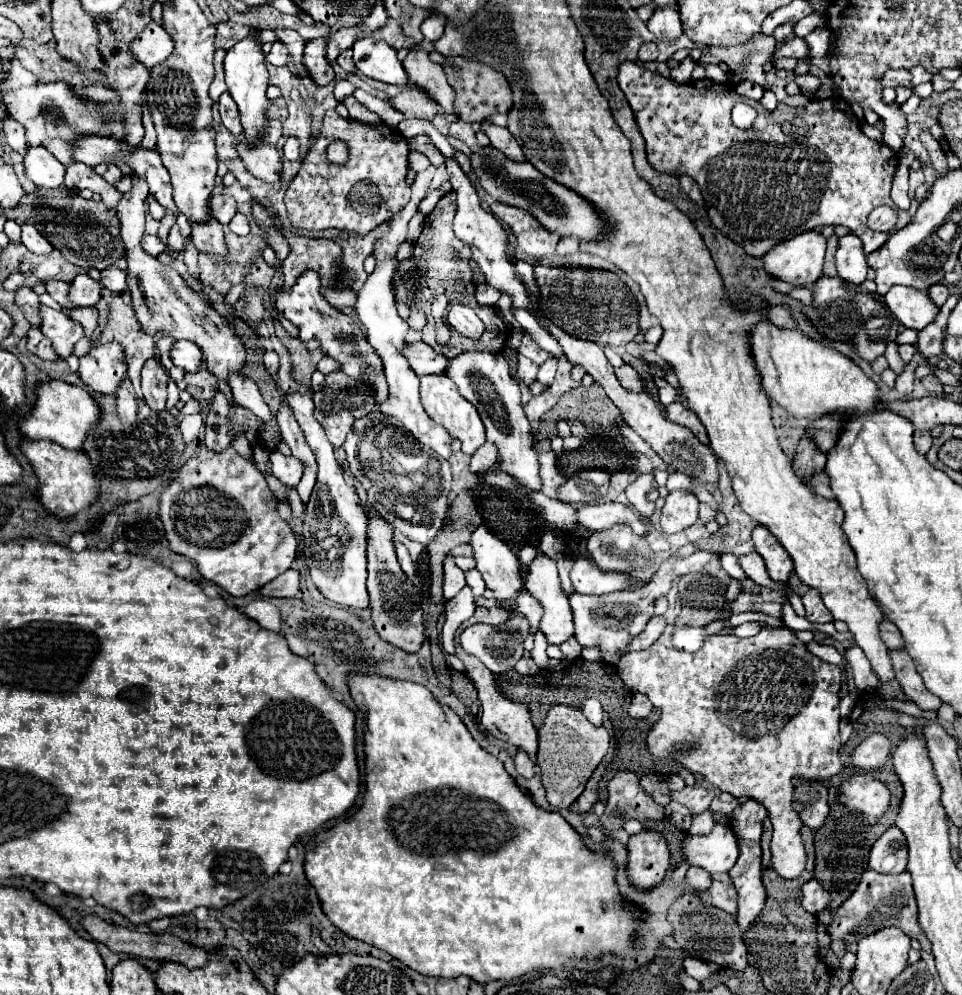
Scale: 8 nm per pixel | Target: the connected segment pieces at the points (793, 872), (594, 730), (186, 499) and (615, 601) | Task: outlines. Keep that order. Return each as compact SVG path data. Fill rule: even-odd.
M762 624L762 630L752 636L752 638L738 638L738 636L726 636L726 638L706 638L704 646L694 652L694 654L688 654L688 652L678 652L678 650L668 650L666 646L662 644L652 644L650 648L646 650L640 650L640 652L630 652L626 654L620 664L618 664L618 674L620 678L624 680L624 684L632 690L632 692L642 692L650 698L650 702L662 710L662 716L660 720L654 724L652 732L648 734L648 748L654 756L662 758L662 760L678 760L682 762L684 768L688 768L690 772L694 774L702 774L716 790L720 792L728 792L736 798L740 796L748 796L756 802L760 802L766 810L768 810L768 816L770 816L770 822L772 822L772 828L774 828L774 834L772 834L772 844L770 844L770 850L772 850L772 866L774 870L782 876L782 878L798 878L806 866L806 852L804 852L804 844L802 844L802 838L800 838L800 828L804 826L800 822L800 816L798 812L792 808L792 798L794 798L794 786L792 786L792 780L794 778L802 778L802 780L816 780L816 782L824 782L840 772L870 772L870 770L878 770L886 764L886 758L890 754L890 740L886 734L880 734L880 732L874 732L870 736L866 736L858 746L856 750L850 754L850 764L842 764L840 758L838 758L838 750L840 750L840 734L838 734L838 722L840 722L840 710L838 710L838 692L840 692L840 668L834 666L834 664L828 664L824 660L820 660L818 656L814 656L806 644L802 640L798 640L798 636L788 628L788 626L780 626L780 628L772 628L770 624ZM680 744L688 744L690 750L688 752L682 752L682 754L676 754L674 748L680 748Z
M556 704L548 710L542 728L538 728L538 754L536 756L538 756L538 766L542 770L542 786L548 790L546 798L552 806L568 808L584 792L584 786L586 786L588 778L592 776L594 768L600 764L600 760L604 758L604 754L608 750L608 742L610 742L610 736L606 732L606 728L604 726L594 726L584 716L584 712L580 708Z
M202 448L192 456L180 470L178 478L160 496L160 518L164 522L170 548L194 560L206 580L218 584L232 596L246 596L260 590L264 584L286 572L298 552L298 538L280 518L278 502L268 488L264 474L244 460L234 448L224 452Z
M698 550L688 558L678 558L678 560L664 560L658 568L658 572L654 574L654 578L644 584L640 590L622 590L622 592L612 592L612 594L602 594L602 596L594 596L594 594L578 594L574 592L570 596L570 606L574 612L574 628L576 628L576 638L582 646L594 646L594 644L602 644L604 652L602 652L602 660L608 664L614 664L616 660L612 660L612 656L616 654L614 648L628 644L630 638L634 638L636 634L642 632L642 628L648 624L648 620L652 618L652 602L658 596L664 596L670 588L670 582L676 576L682 574L690 574L690 572L698 572L702 570L710 560L720 558L722 552L710 552L710 550ZM604 630L606 630L606 642L604 642ZM614 630L614 642L610 636L608 642L608 632ZM618 634L618 636L616 636Z

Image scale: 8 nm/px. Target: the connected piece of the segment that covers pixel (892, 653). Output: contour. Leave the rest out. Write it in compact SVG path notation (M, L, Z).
M888 650L888 656L894 666L896 680L900 682L902 690L908 694L912 702L916 702L922 710L938 710L942 700L924 688L924 682L920 680L920 674L914 668L912 658L908 656L906 650Z

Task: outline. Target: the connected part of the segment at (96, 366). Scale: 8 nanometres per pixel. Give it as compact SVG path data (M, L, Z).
M120 342L96 344L80 358L80 378L86 386L100 394L114 394L126 378L126 356Z

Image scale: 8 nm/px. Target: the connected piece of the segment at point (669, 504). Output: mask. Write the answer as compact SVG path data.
M672 490L660 516L660 528L666 534L680 532L698 520L698 498L690 490Z

